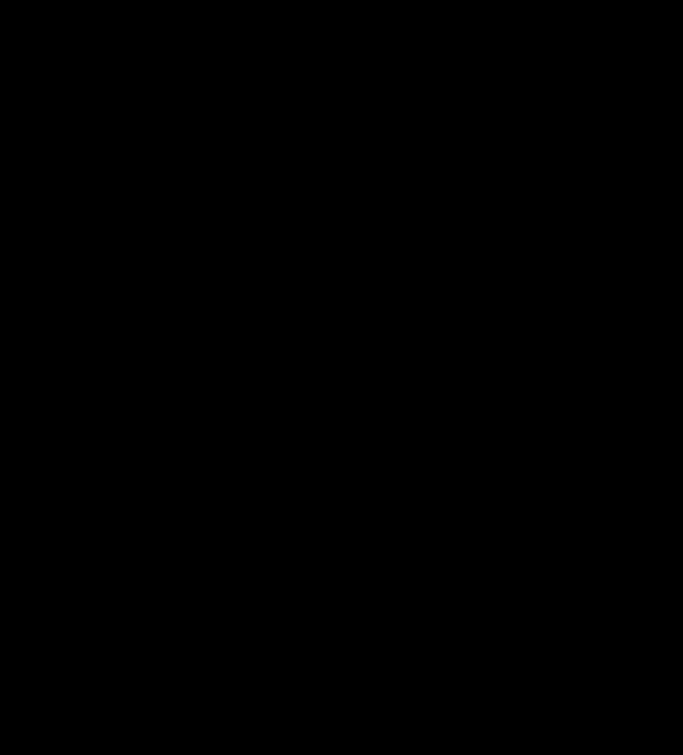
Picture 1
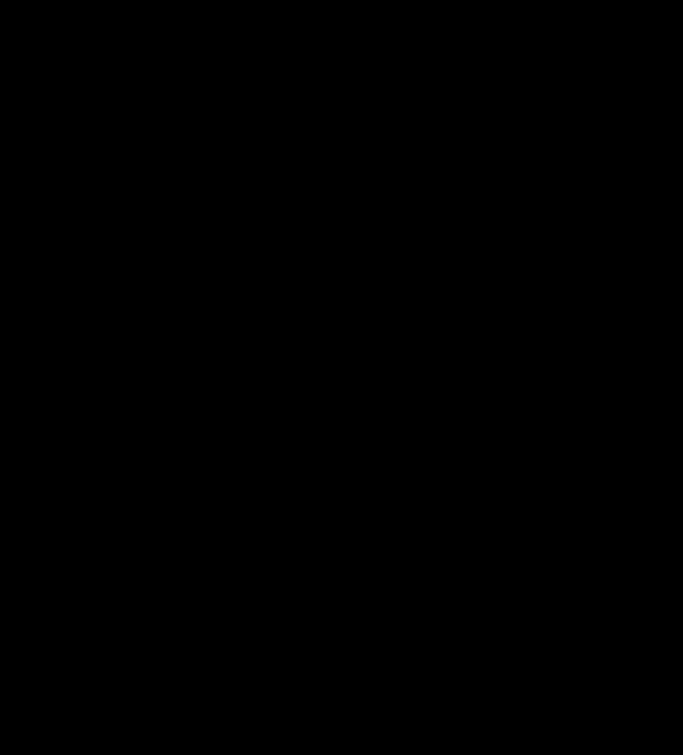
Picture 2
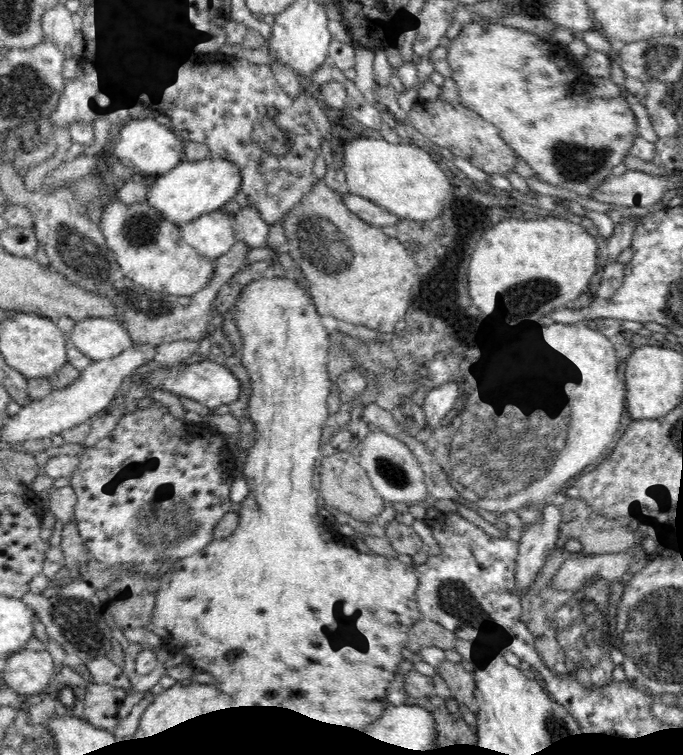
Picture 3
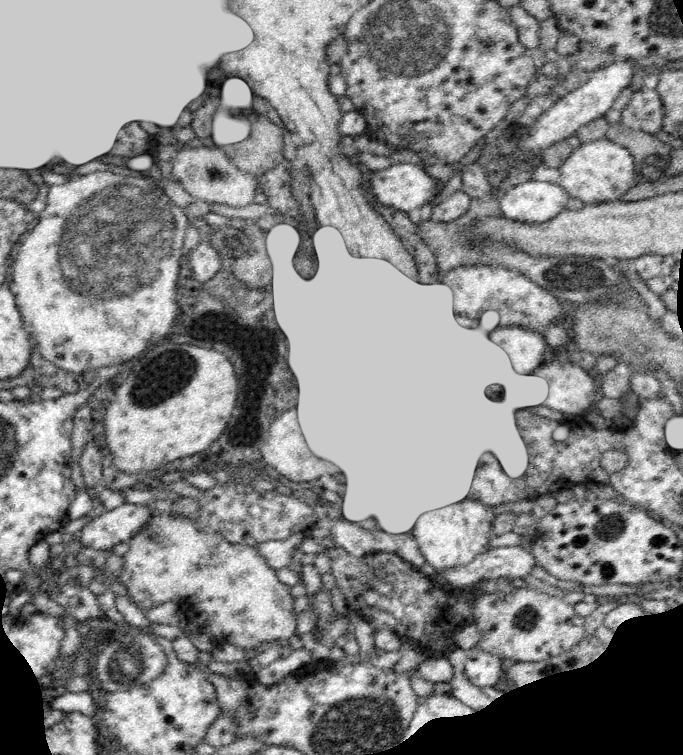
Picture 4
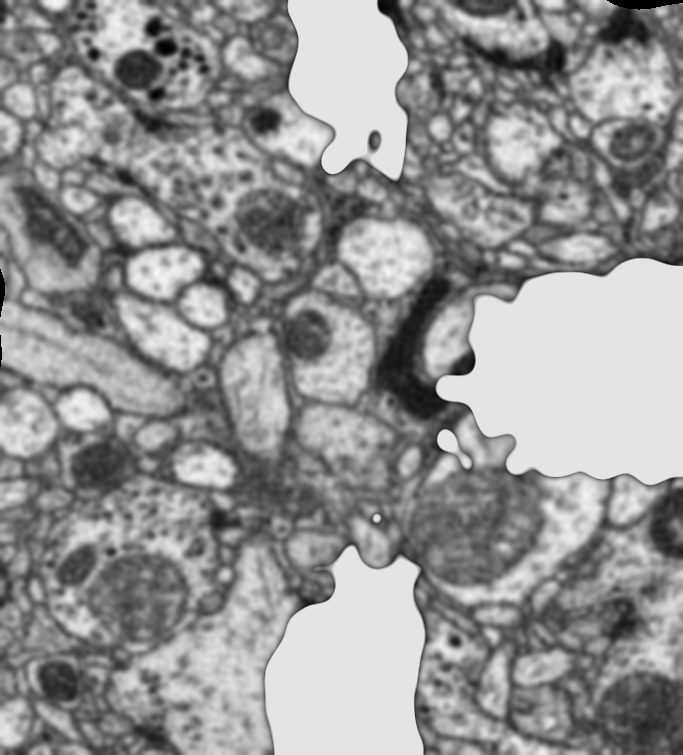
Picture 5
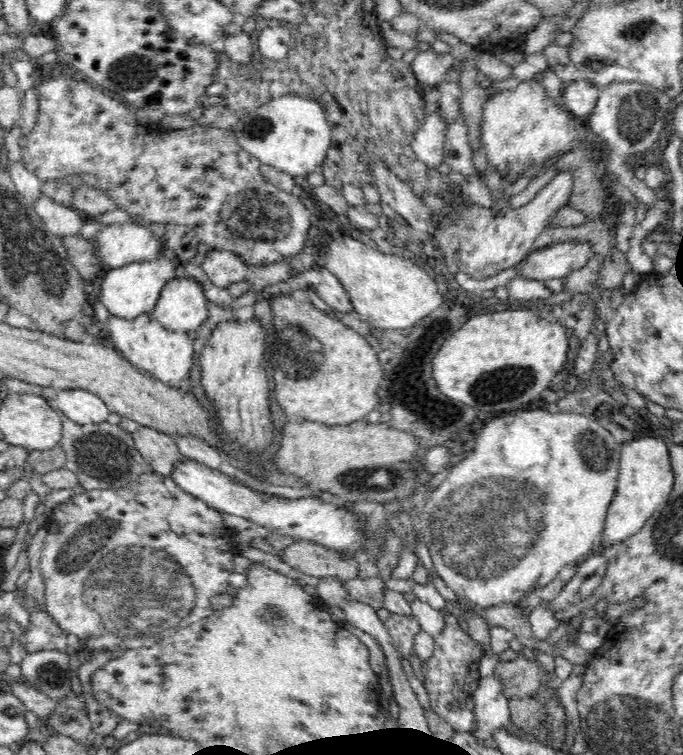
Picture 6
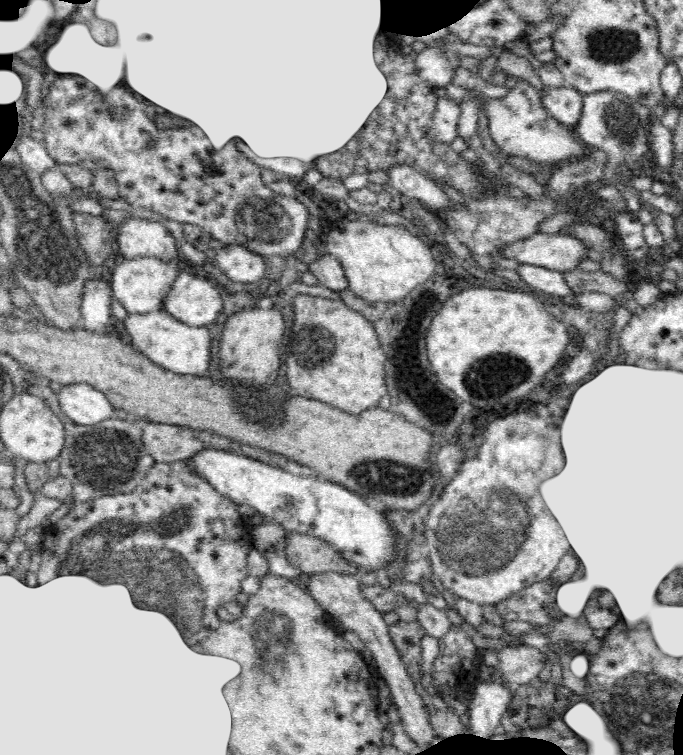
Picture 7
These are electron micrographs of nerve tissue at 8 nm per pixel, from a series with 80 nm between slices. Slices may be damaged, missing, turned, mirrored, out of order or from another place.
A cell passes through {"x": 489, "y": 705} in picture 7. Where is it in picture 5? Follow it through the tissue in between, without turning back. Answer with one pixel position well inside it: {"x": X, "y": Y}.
{"x": 494, "y": 694}

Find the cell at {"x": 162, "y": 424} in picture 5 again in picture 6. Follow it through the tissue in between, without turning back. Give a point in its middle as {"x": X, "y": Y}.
{"x": 159, "y": 450}

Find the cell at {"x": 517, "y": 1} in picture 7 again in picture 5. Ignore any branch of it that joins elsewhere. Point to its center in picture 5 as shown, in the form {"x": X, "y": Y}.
{"x": 563, "y": 32}

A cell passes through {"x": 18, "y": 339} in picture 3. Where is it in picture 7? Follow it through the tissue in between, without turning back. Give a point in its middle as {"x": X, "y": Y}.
{"x": 29, "y": 430}

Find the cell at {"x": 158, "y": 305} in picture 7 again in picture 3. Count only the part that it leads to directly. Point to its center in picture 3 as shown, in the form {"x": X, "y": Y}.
{"x": 189, "y": 190}

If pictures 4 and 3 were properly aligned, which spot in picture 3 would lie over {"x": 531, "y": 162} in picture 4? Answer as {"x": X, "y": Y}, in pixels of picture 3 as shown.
{"x": 93, "y": 380}

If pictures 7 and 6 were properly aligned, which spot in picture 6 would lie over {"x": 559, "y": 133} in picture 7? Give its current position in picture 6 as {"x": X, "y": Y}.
{"x": 564, "y": 125}

